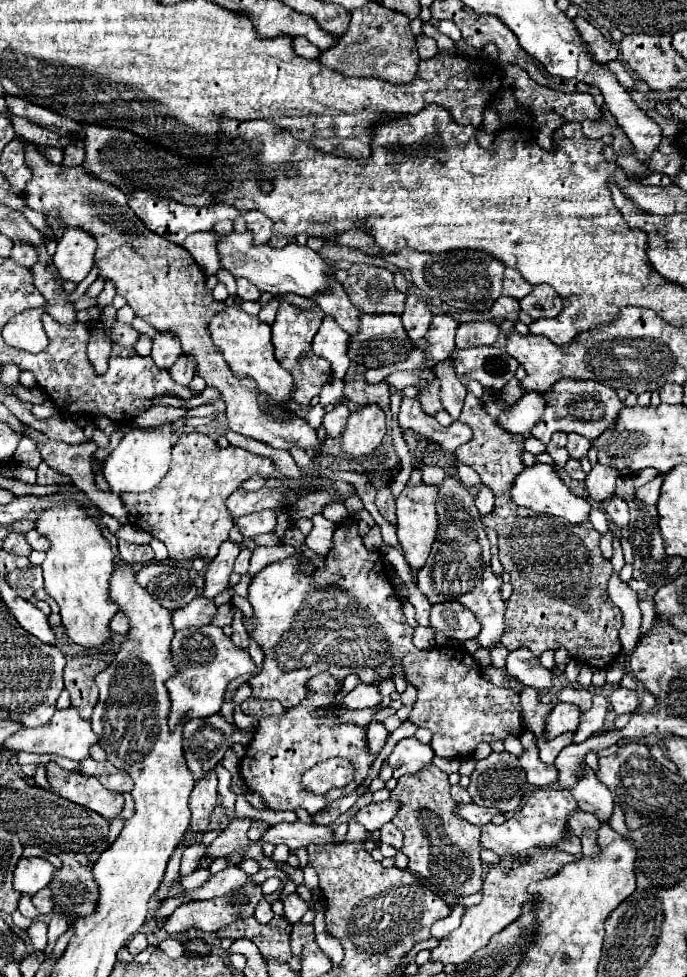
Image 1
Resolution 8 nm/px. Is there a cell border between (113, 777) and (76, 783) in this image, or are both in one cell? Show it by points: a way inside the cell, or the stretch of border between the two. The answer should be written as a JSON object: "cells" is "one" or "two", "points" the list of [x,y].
{"cells":"two","points":[[78,771],[81,774],[95,776],[107,790],[124,794]]}

